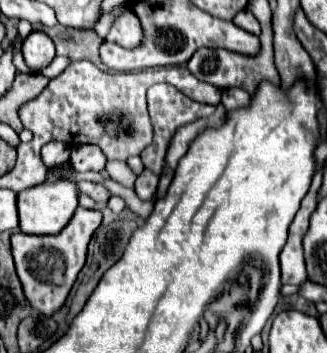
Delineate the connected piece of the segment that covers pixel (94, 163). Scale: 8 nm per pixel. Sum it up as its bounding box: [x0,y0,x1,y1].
[70,146,108,172]

